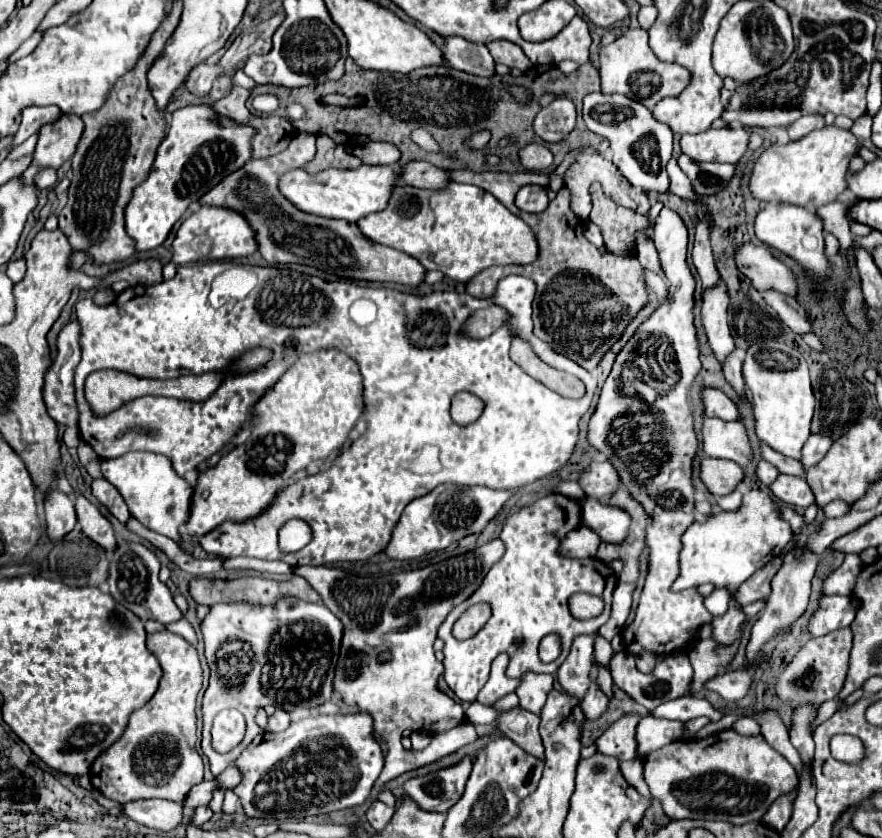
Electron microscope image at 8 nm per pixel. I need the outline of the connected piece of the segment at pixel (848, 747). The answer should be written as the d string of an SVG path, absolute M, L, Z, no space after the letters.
M832 736L832 742L830 742L830 748L832 748L832 756L836 760L842 760L842 762L860 762L864 760L864 746L862 746L862 740L856 738L856 736Z

